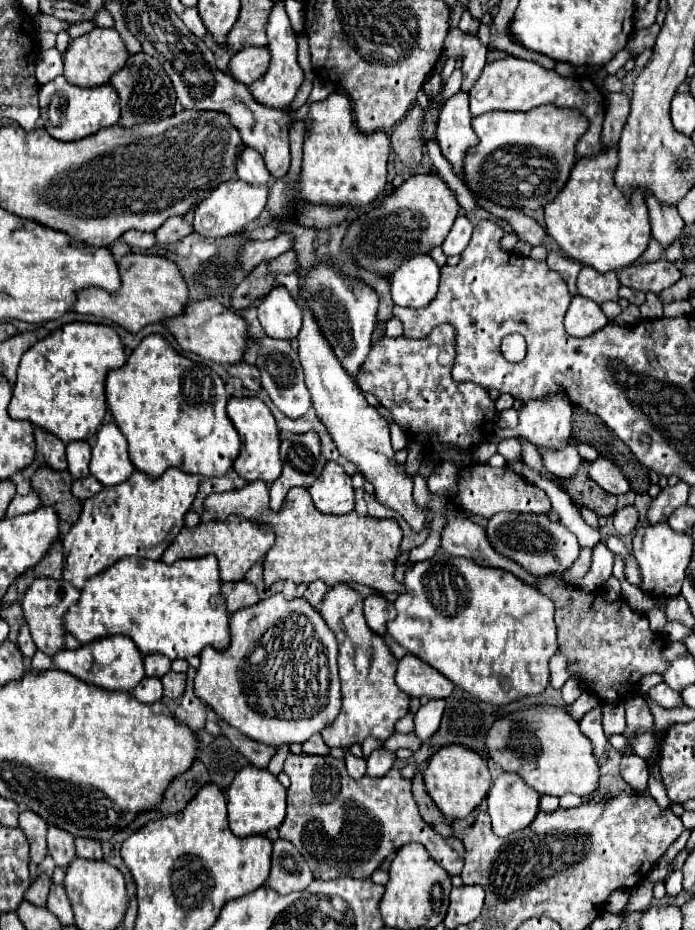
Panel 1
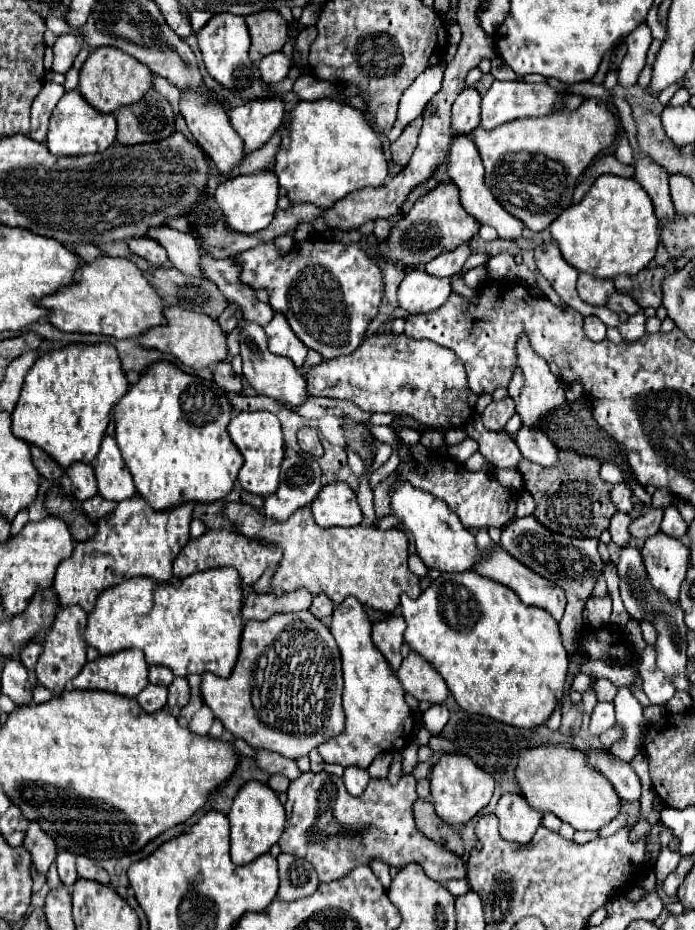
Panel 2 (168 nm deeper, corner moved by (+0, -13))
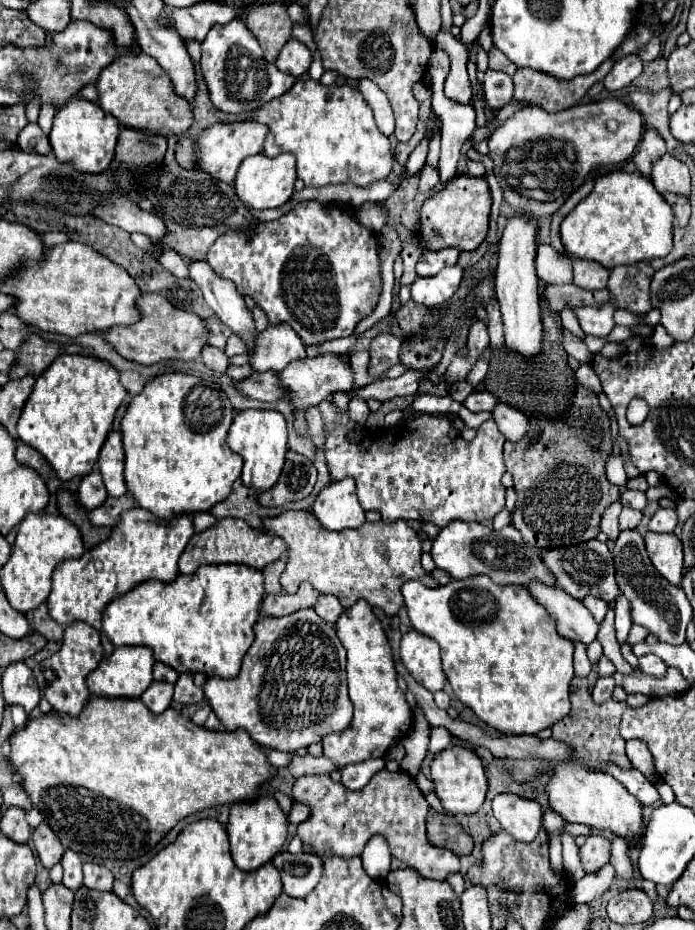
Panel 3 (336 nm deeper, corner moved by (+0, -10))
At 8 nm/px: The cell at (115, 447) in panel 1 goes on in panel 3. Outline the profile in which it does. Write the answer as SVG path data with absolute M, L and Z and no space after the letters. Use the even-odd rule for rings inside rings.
M112 431L106 443L102 445L98 467L104 477L108 495L110 497L126 495L126 483L122 475L124 473L124 449L122 449L122 435L118 431Z

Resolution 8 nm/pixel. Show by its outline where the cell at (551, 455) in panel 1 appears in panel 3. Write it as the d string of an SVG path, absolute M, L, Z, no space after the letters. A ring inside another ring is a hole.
M496 403L496 409L492 409L492 417L500 429L500 433L506 439L518 441L524 435L528 435L530 431L530 423L528 417L522 411L516 411L514 407L508 407L506 403Z

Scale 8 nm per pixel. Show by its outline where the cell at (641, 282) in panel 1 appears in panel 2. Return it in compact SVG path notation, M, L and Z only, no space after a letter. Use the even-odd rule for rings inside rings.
M644 268L636 276L618 276L616 288L624 290L624 294L632 296L642 308L660 308L662 306L662 282L670 272L660 268Z

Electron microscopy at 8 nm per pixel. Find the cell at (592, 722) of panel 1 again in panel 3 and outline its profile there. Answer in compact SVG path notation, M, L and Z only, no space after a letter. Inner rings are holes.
M600 677L592 689L592 695L594 695L594 701L596 703L604 703L606 699L612 697L612 689L614 689L614 679L612 677Z

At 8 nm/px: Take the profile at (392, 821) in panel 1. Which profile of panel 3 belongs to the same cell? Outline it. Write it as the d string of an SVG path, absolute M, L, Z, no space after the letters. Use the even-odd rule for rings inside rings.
M386 769L378 771L360 791L350 791L342 783L334 783L330 775L302 775L294 783L294 801L310 807L310 817L298 825L298 837L304 843L312 843L316 849L326 847L338 855L356 857L362 853L368 839L378 833L388 841L390 853L396 859L404 861L426 879L444 881L450 873L460 871L458 855L428 843L424 825L430 805L416 781L402 769L396 773Z

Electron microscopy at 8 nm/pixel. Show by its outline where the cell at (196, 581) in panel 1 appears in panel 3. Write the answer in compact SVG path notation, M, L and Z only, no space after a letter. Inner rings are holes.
M200 565L196 573L192 575L178 575L172 583L162 583L162 581L146 581L140 583L138 587L134 587L132 591L128 591L126 595L120 595L118 599L114 599L102 617L102 631L108 635L108 639L114 643L114 647L122 647L122 645L146 645L154 651L154 659L160 663L170 665L172 669L176 669L178 673L204 673L208 677L226 677L232 679L238 675L240 665L242 665L242 657L246 655L246 651L250 649L252 641L254 641L254 623L260 619L260 603L264 597L264 575L260 569L248 569L246 565Z

